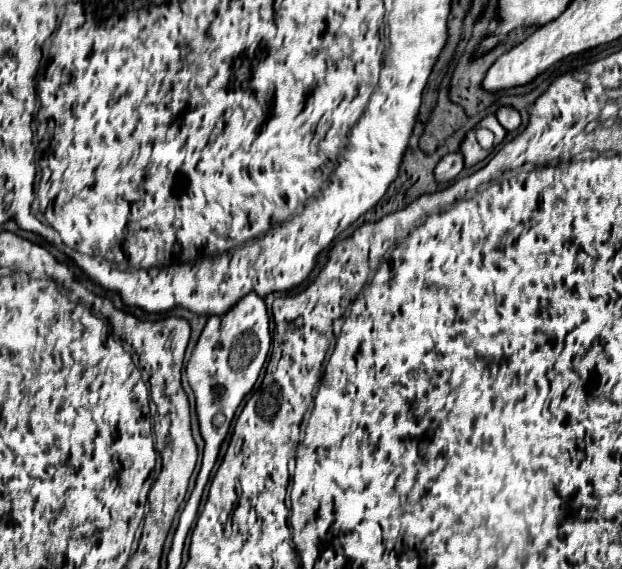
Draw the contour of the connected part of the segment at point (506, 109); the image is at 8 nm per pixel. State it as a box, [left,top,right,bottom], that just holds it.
[496,106,520,132]

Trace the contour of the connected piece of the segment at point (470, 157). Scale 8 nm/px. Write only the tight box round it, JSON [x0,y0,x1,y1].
[460,128,490,166]

